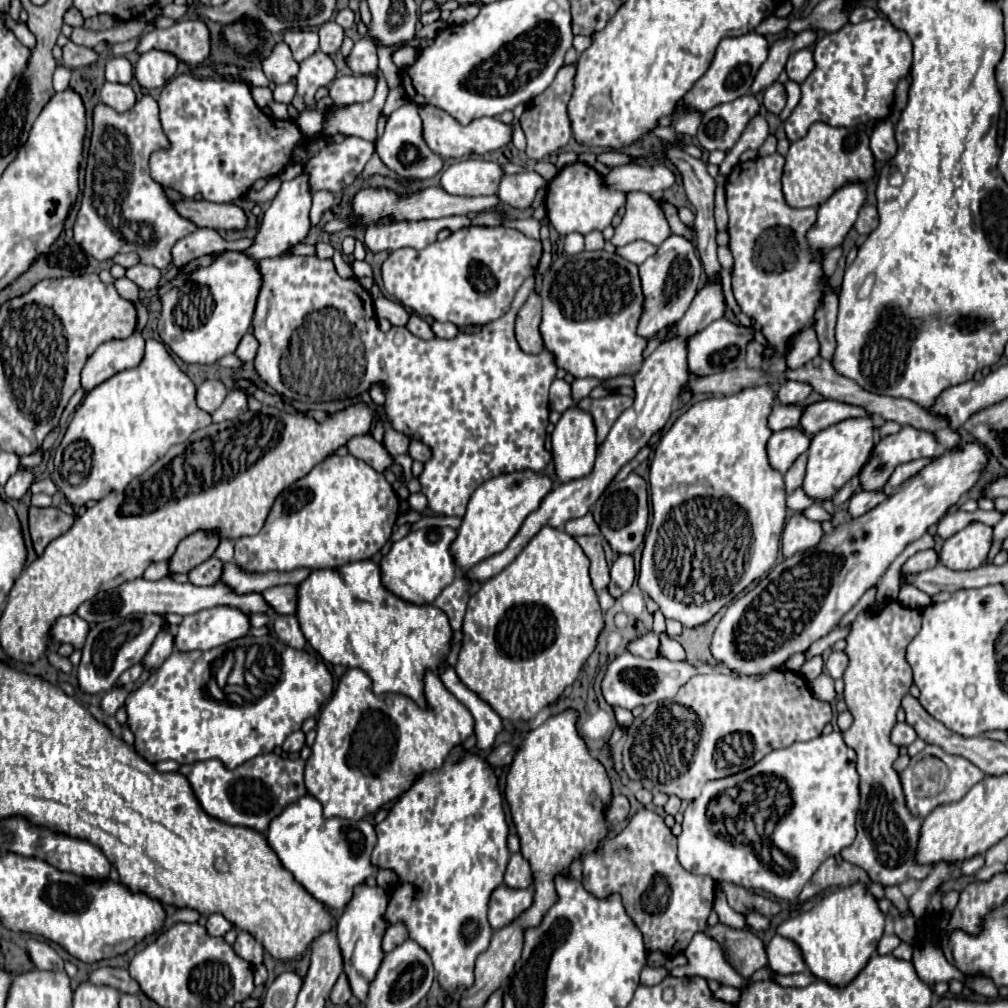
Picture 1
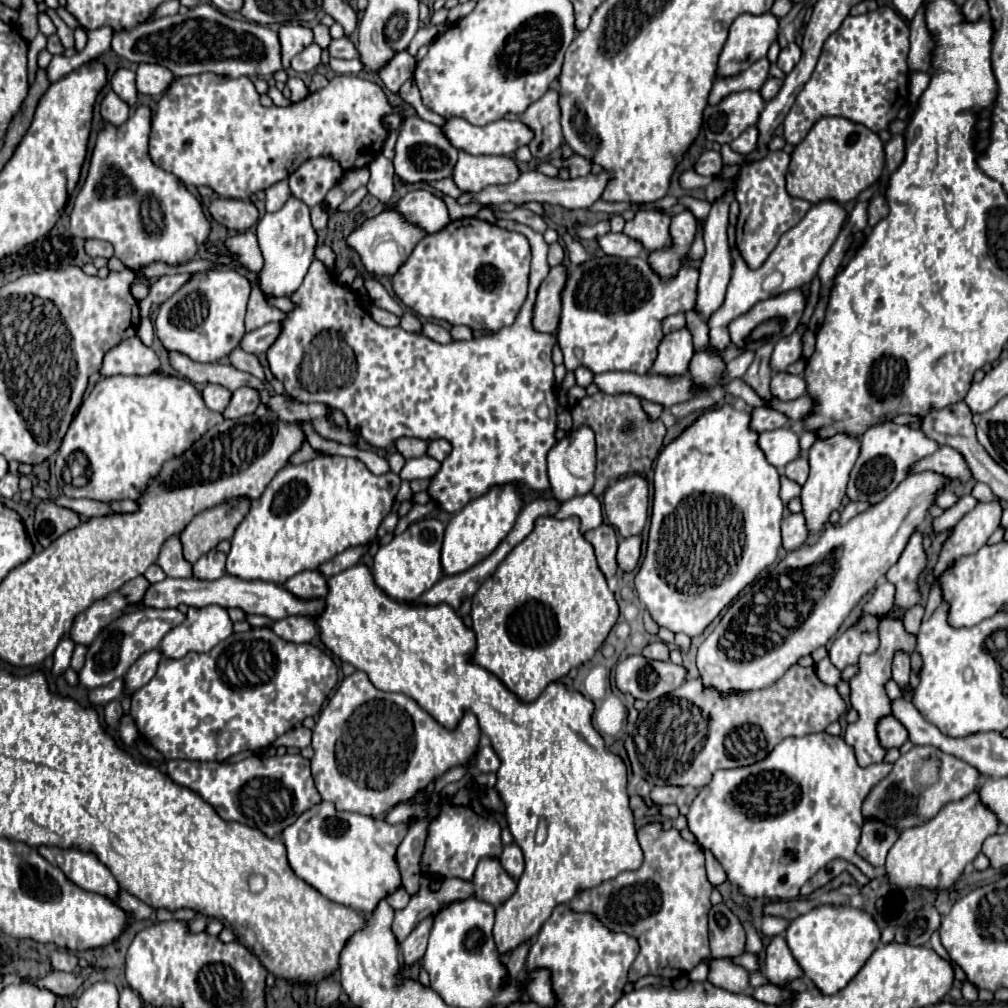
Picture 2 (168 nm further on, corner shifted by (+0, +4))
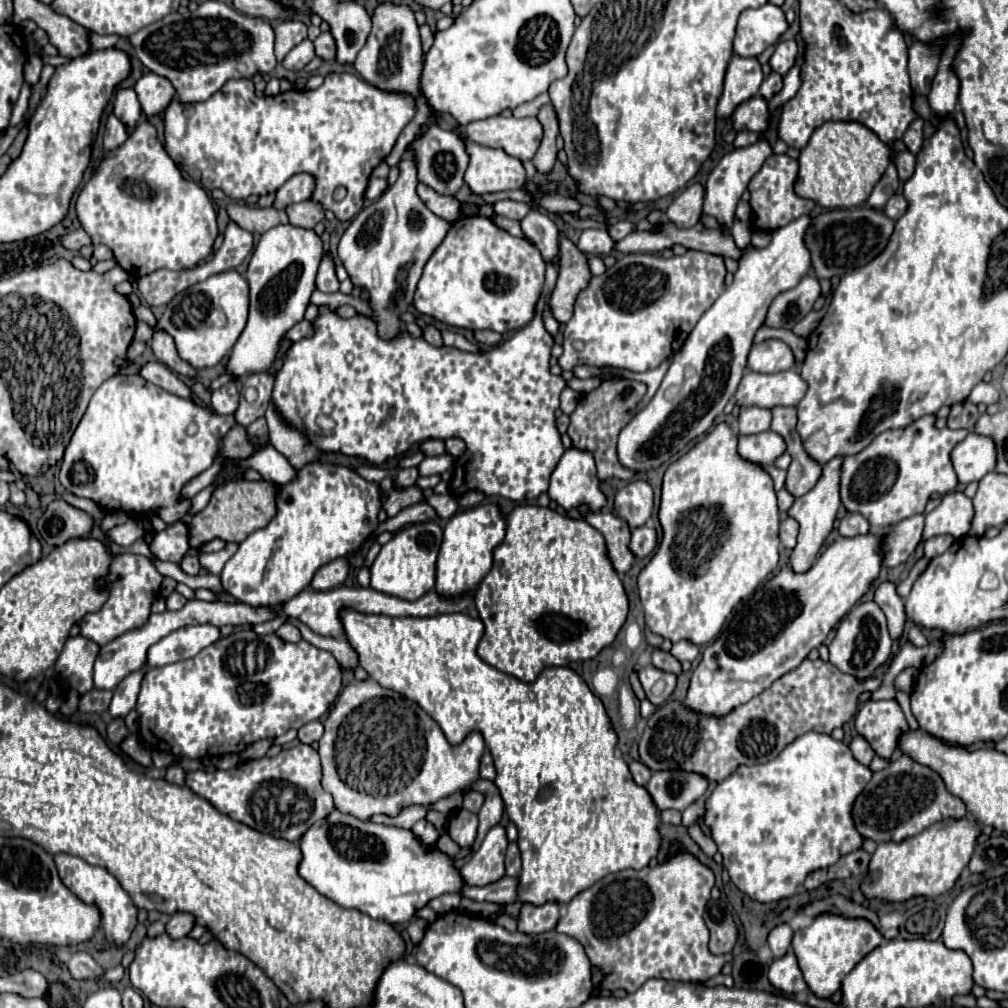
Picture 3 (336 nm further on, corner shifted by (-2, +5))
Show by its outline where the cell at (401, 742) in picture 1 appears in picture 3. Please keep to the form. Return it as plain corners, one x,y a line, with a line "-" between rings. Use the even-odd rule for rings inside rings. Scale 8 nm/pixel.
374,679
352,681
344,687
324,721
324,735
318,749
322,759
322,787
334,797
334,805
340,813
350,813
358,819
370,819
380,813
396,815
402,807
432,805
442,797
468,789
470,783
478,779
484,749
482,733
472,731
460,745
450,745
442,729
414,701
380,687

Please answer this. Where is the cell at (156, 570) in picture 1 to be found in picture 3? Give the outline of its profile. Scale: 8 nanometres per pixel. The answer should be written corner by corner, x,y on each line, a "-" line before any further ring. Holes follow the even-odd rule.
188,553
186,557
182,557
180,561
180,569
186,573
186,575
198,575
198,557
194,553

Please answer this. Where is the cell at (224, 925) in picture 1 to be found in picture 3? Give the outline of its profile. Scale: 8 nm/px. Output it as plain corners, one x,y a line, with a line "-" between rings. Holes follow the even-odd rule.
176,913
166,925
166,933
174,939
180,939
180,937
186,937
194,925
196,925
196,919
190,913

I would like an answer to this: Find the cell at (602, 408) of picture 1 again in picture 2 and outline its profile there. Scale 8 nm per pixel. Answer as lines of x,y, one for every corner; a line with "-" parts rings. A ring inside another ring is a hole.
598,392
594,396
584,396
574,408
572,408
572,430
578,430
580,426
588,426
596,434
596,452
598,452
598,466
596,466
596,484
592,488
592,494
596,498
602,498
606,486
612,480
618,480
620,476
628,474
644,474
652,468
654,458
660,452
666,428
662,420
652,420
644,408
638,396
634,394
604,394

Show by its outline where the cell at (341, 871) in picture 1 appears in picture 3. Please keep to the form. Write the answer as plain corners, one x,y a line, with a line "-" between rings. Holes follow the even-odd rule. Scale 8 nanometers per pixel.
334,809
326,819
314,823
298,841
302,851
302,861
298,865
300,877
304,877
314,889
332,899
334,903
358,909
372,919
382,919
386,923
406,923
414,917
416,909
424,907
430,899
442,893
458,893
462,889
460,873
452,867
452,859
438,849
424,853
420,841
406,829
380,825
372,821
360,821
350,815
342,815

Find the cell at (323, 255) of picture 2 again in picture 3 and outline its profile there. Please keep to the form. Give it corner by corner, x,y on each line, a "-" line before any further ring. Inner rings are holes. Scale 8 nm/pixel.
326,253
324,259
320,261
318,275
316,275
316,287
322,293
336,293
340,287
340,281
338,281
336,271
334,271
334,259
330,253

